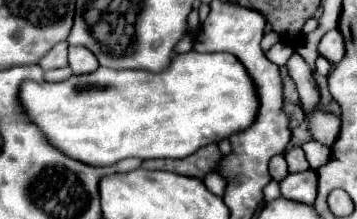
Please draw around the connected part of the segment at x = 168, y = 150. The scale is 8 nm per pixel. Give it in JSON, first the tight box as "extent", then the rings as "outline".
{"extent":[19,52,257,166],"outline":[[[187,52],[187,54],[177,54],[171,58],[169,66],[157,74],[153,72],[145,72],[145,70],[113,70],[113,68],[103,68],[99,66],[93,74],[73,74],[69,80],[63,80],[63,82],[33,82],[33,80],[25,80],[19,88],[19,104],[23,106],[23,112],[25,116],[41,130],[41,134],[45,136],[45,140],[61,150],[65,156],[69,158],[75,158],[79,162],[85,162],[89,166],[113,166],[117,164],[119,160],[123,158],[141,158],[141,160],[147,160],[147,158],[185,158],[189,154],[193,154],[195,150],[199,150],[201,146],[209,144],[209,142],[219,142],[223,138],[229,138],[233,132],[237,130],[245,130],[245,126],[249,126],[249,122],[255,120],[255,114],[257,114],[257,96],[255,96],[255,86],[251,82],[251,78],[247,76],[243,64],[227,54],[227,52],[213,52],[213,54],[199,54],[199,52]]]}

